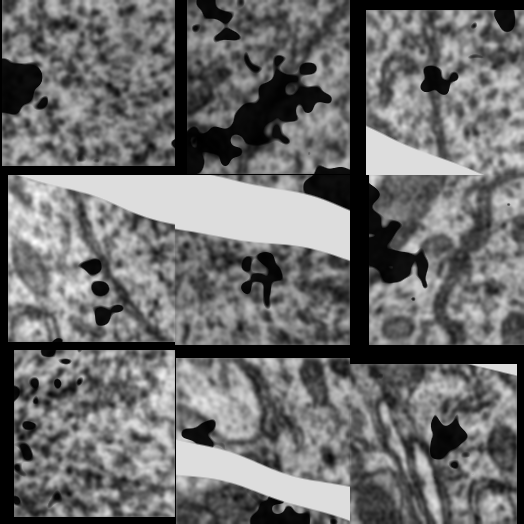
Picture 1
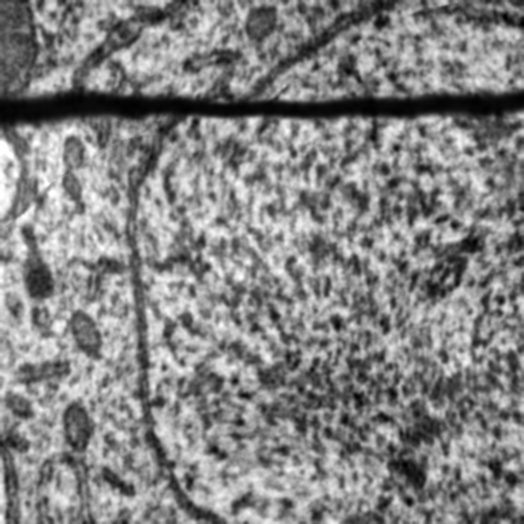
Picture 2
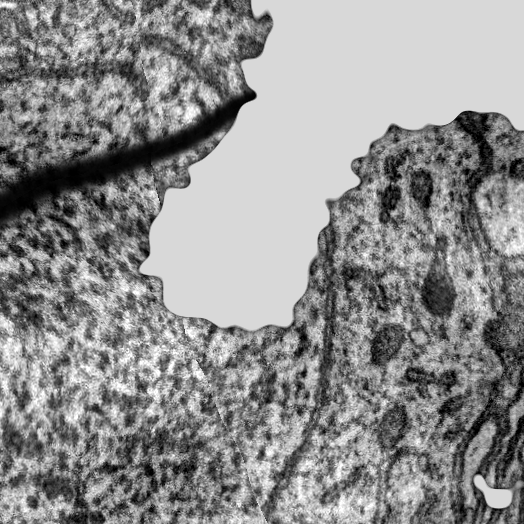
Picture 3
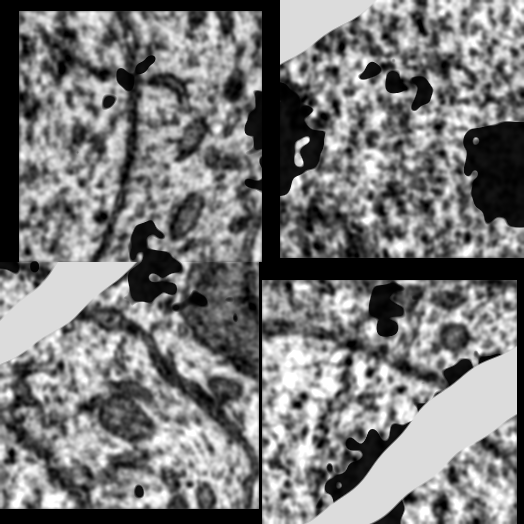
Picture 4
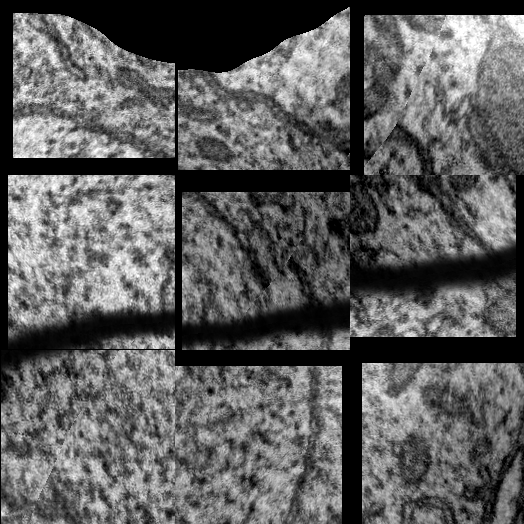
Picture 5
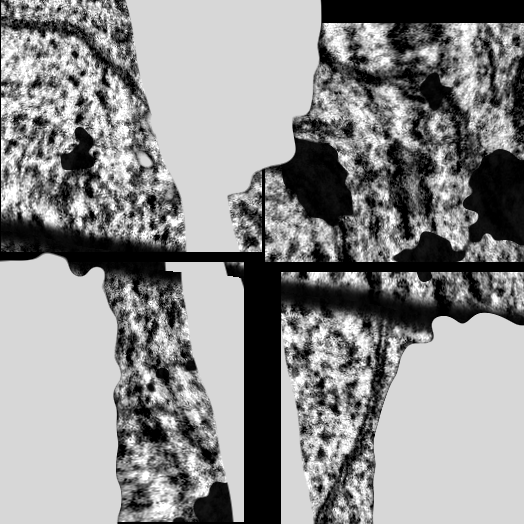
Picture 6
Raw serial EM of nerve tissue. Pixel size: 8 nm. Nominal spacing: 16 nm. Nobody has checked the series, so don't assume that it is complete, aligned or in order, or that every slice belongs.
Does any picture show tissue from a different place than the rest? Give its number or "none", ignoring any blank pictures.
none

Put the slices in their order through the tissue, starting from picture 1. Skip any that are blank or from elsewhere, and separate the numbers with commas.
1, 5, 4, 2, 3, 6

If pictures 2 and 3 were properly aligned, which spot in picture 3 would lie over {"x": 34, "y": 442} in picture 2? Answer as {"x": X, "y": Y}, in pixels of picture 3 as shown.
{"x": 437, "y": 434}

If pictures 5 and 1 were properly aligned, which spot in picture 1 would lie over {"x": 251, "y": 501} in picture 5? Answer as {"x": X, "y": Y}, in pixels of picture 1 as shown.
{"x": 159, "y": 271}

